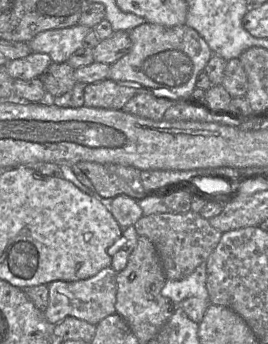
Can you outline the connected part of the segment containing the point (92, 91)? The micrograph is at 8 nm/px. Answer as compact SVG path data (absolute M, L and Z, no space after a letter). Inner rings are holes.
M105 79L96 83L86 84L84 107L122 110L124 105L134 96L151 91L154 90Z

